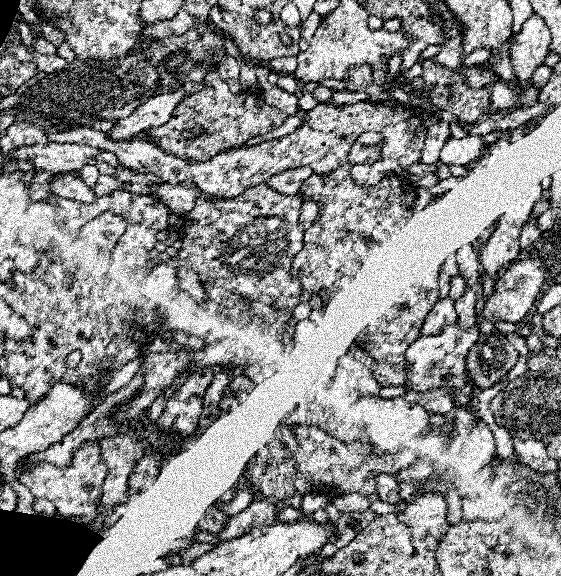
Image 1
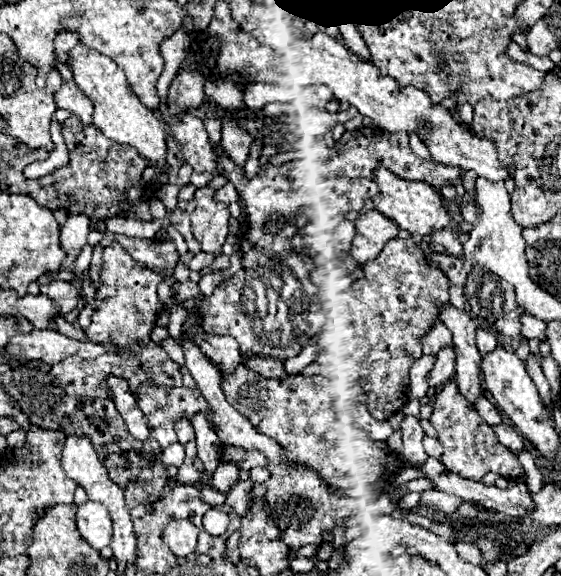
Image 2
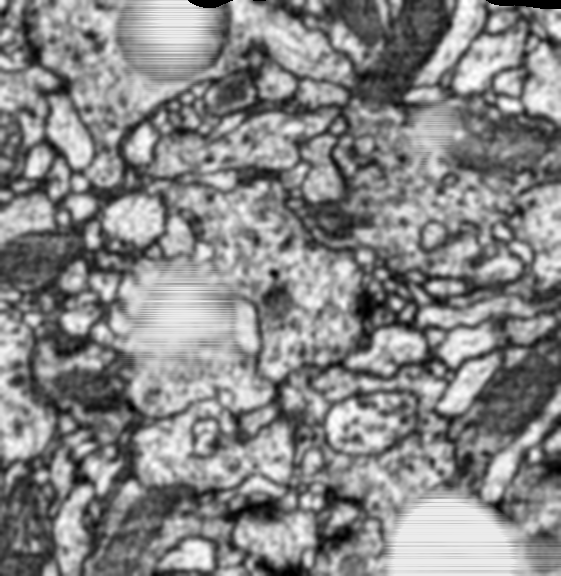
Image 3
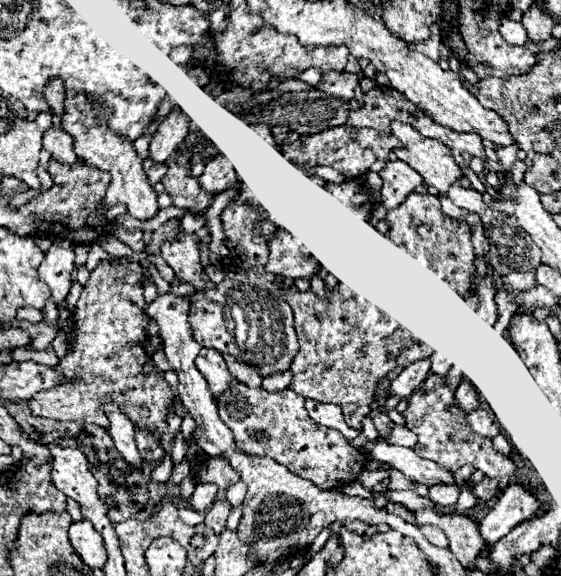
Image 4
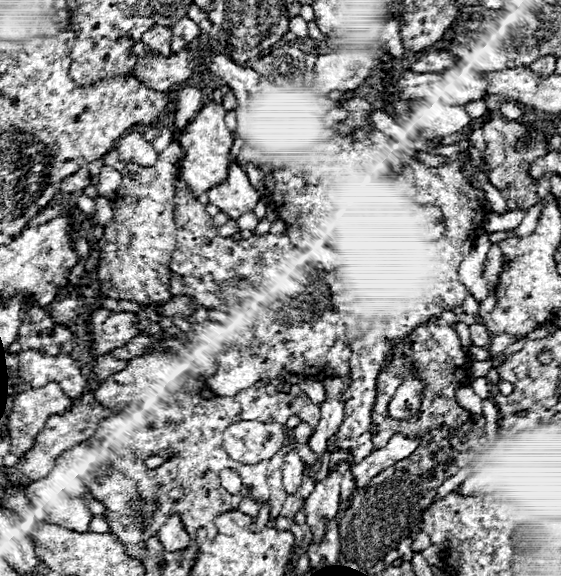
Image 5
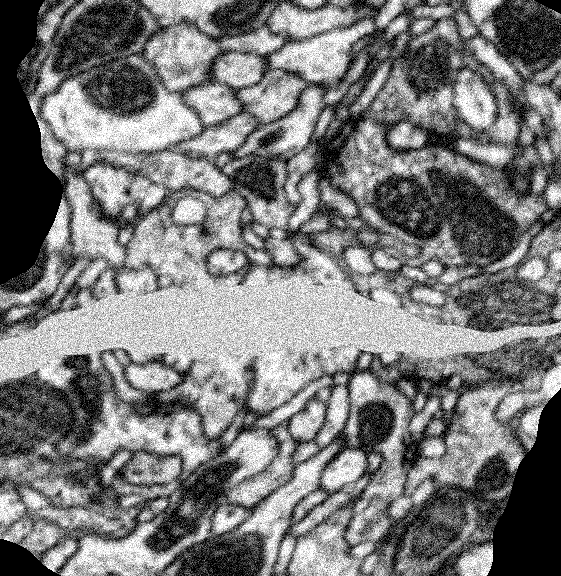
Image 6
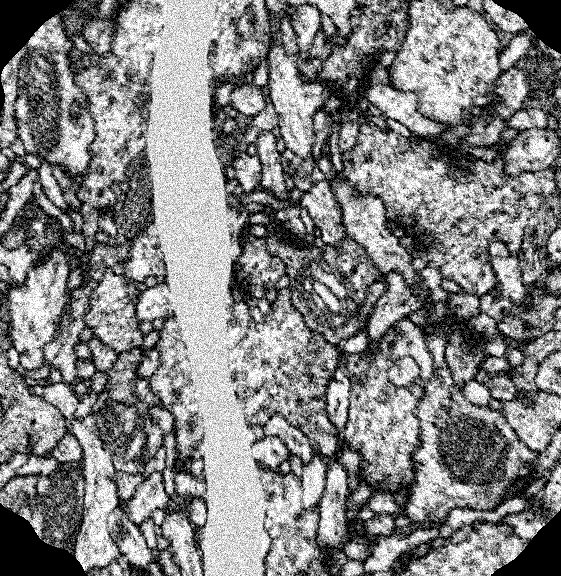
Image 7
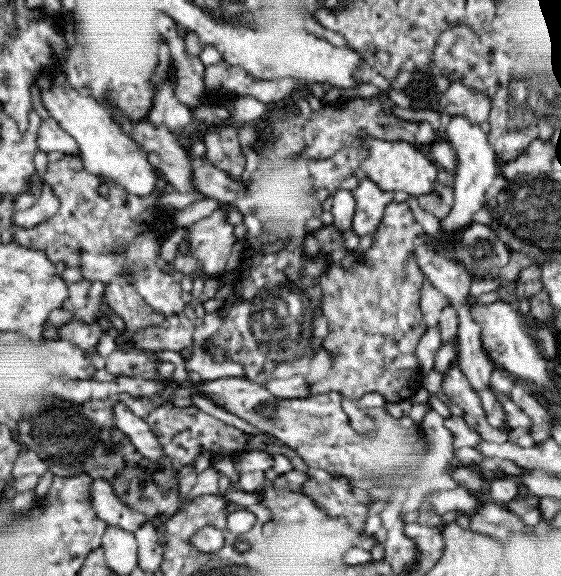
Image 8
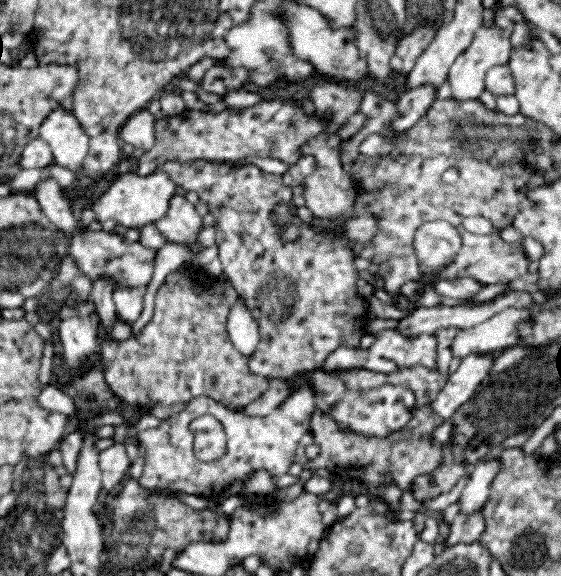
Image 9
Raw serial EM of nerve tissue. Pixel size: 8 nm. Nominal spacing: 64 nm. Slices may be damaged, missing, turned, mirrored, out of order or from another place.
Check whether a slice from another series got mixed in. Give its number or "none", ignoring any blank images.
6

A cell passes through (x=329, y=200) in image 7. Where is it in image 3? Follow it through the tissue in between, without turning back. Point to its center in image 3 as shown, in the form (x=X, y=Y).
(x=323, y=186)

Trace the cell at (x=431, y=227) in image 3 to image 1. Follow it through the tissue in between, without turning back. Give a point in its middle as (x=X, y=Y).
(x=95, y=243)

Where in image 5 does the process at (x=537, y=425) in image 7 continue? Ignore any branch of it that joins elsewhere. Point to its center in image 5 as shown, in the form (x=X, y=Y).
(x=531, y=292)

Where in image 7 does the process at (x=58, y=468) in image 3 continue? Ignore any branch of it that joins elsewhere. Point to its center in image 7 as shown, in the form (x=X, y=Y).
(x=198, y=512)

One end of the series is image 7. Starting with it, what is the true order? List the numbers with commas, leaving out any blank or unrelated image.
7, 4, 2, 8, 1, 5, 9, 3

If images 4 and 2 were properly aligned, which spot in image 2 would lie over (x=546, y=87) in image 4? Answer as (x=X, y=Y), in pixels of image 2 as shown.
(x=543, y=111)

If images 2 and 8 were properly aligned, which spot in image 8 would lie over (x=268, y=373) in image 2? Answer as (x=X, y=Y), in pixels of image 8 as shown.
(x=281, y=390)

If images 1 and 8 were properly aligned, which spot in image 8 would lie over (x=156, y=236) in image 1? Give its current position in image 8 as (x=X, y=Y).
(x=184, y=315)

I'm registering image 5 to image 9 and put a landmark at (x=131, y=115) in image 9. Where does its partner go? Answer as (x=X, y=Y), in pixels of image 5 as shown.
(x=121, y=136)

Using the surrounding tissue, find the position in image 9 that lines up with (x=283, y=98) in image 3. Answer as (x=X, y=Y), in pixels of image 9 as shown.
(x=290, y=88)

